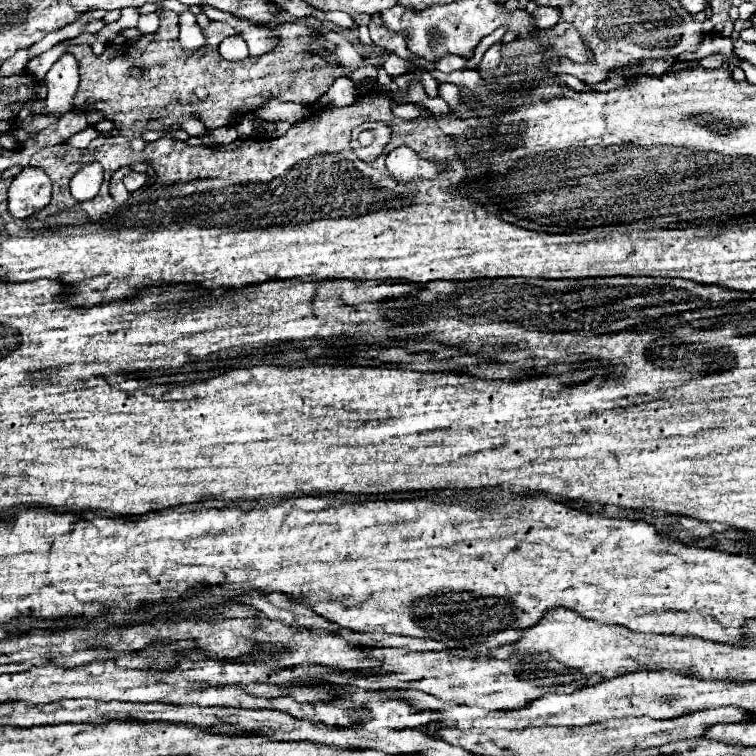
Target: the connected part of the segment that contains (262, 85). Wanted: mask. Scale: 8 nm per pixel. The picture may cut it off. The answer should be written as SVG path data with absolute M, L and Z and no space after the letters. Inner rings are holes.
M175 12L161 14L161 26L155 32L155 40L151 40L143 56L129 58L127 44L107 44L101 56L95 56L89 44L69 46L65 52L73 54L79 62L79 88L73 100L75 110L93 110L101 112L107 120L121 128L123 134L141 136L147 132L149 120L159 120L163 126L179 124L189 116L203 122L205 128L221 128L235 126L239 116L255 112L267 98L279 98L283 102L299 102L299 104L315 104L319 96L323 96L329 86L321 86L315 80L293 80L295 72L315 70L323 66L339 66L335 56L323 56L309 50L311 40L319 40L319 32L301 22L285 22L275 28L275 36L285 40L285 48L273 48L261 58L245 58L241 62L223 60L217 52L219 44L227 36L239 36L241 32L229 26L227 22L211 22L205 30L205 44L197 50L184 50L179 44L179 22ZM131 68L141 70L139 78L133 78Z

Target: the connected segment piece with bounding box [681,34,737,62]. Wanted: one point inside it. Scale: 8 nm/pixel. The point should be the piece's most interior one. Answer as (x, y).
(712, 44)

